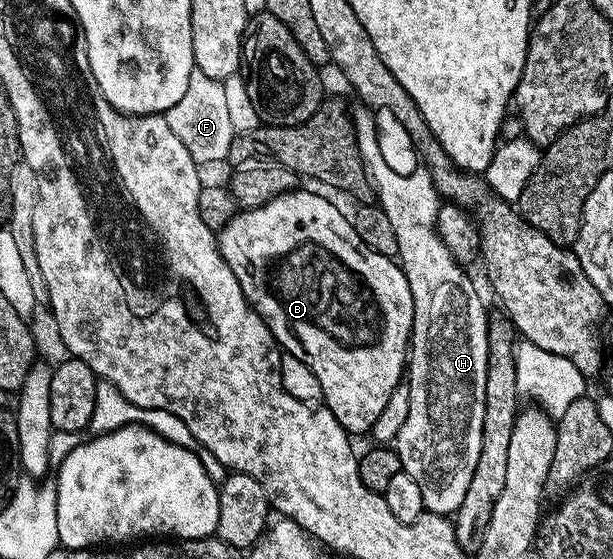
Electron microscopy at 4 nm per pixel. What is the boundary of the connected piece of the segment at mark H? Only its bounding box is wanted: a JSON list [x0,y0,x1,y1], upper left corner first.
[351,104,491,516]

